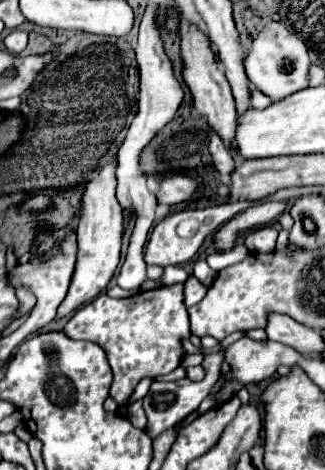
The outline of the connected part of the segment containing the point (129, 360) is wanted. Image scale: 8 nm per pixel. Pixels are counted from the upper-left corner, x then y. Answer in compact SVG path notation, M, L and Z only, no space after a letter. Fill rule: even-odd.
M183 285L139 291L139 295L127 299L111 299L101 293L95 301L73 313L65 325L65 333L71 339L93 341L105 349L113 369L111 397L119 405L125 405L143 377L157 377L173 371L185 355L181 339L189 337L191 331L187 307L183 305Z

